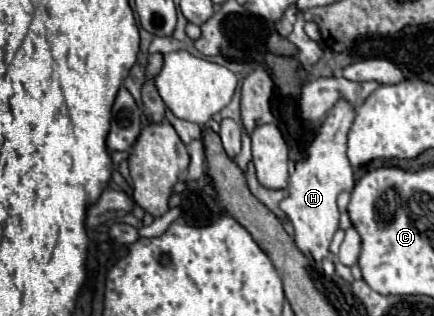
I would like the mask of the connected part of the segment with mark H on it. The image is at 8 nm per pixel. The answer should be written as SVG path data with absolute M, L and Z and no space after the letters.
M338 102L324 118L318 136L308 148L308 158L296 164L294 174L290 176L288 196L280 202L286 216L294 224L294 242L300 252L308 258L322 260L328 256L328 248L334 232L338 230L338 206L336 198L342 190L354 188L354 174L346 158L346 130L354 120L354 110L348 102Z

